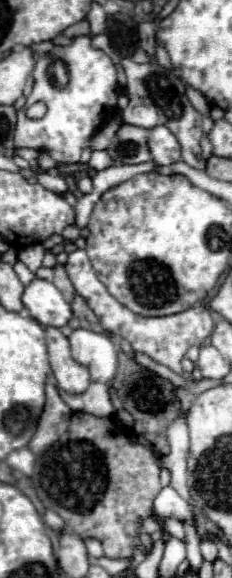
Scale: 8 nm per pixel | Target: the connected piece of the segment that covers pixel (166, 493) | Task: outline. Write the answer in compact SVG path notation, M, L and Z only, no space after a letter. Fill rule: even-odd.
M170 486L162 488L160 494L154 500L154 512L162 518L176 518L180 522L186 522L192 518L192 506L178 496L178 492Z

